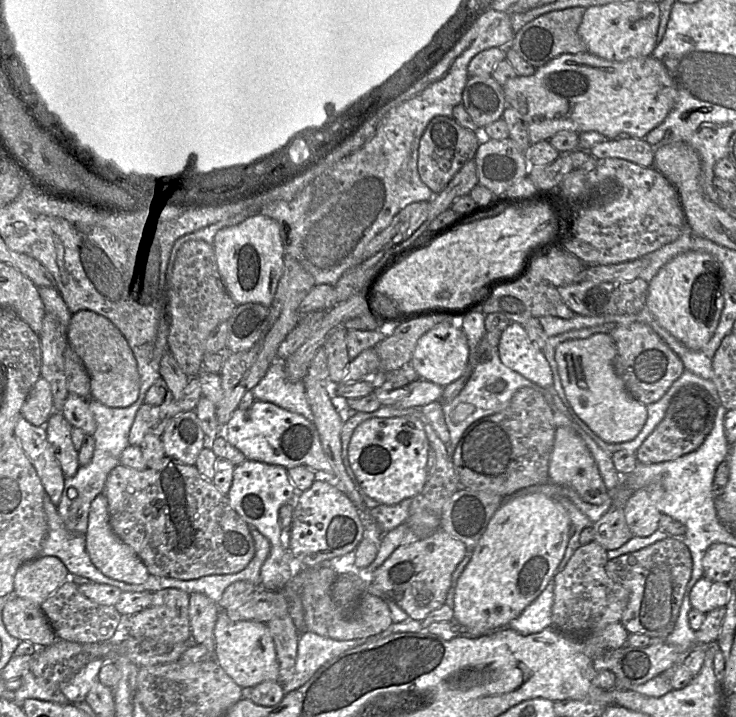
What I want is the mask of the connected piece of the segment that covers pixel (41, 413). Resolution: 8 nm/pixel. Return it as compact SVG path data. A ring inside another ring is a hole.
M40 377L29 392L20 414L29 423L45 428L53 413L52 392L49 383Z

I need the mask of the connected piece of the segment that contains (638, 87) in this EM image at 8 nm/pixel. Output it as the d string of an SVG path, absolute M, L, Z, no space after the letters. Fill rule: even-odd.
M588 52L560 55L534 75L517 76L503 87L506 106L516 109L528 123L531 145L548 141L561 131L578 134L595 131L609 140L617 138L644 138L661 124L676 102L676 89L665 65L652 55L616 62L601 59Z

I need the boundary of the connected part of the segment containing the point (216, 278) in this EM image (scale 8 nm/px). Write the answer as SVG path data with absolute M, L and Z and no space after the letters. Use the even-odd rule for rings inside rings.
M189 241L180 246L169 294L169 351L183 372L193 378L203 370L208 336L216 327L228 321L237 307L221 279L213 244Z

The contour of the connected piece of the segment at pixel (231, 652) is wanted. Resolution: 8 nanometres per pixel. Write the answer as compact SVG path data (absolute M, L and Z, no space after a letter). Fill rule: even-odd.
M224 610L219 611L214 626L214 658L222 669L241 687L248 688L264 682L277 682L279 664L272 635L266 623L232 621Z

